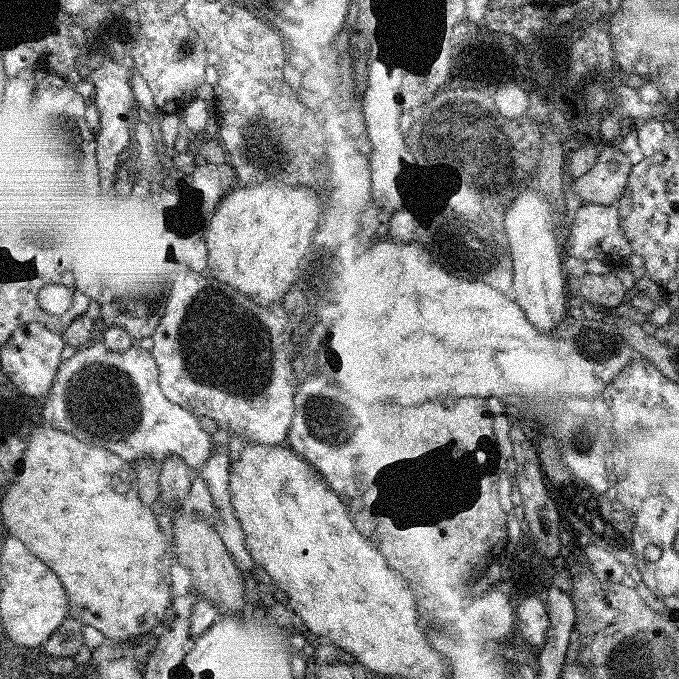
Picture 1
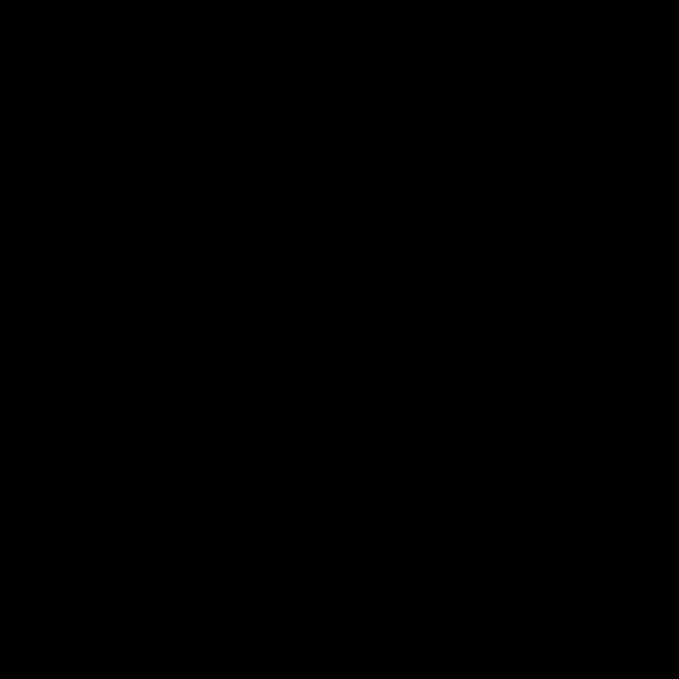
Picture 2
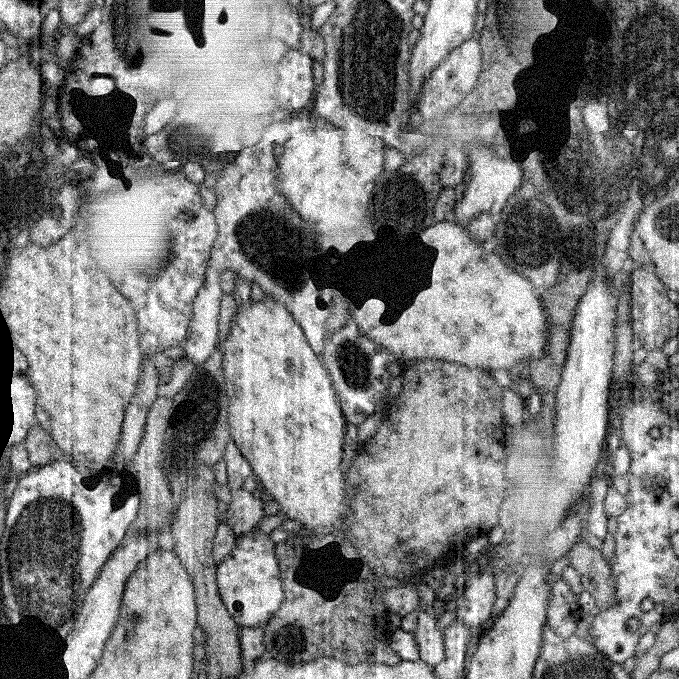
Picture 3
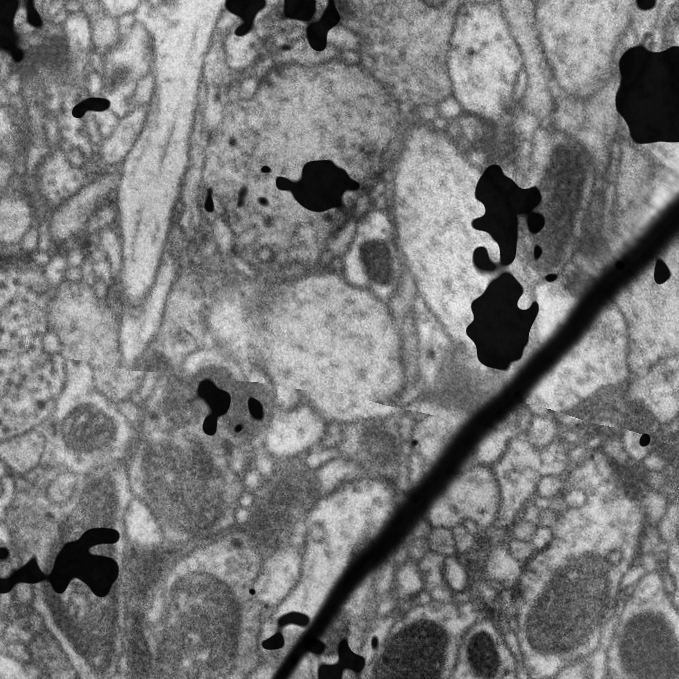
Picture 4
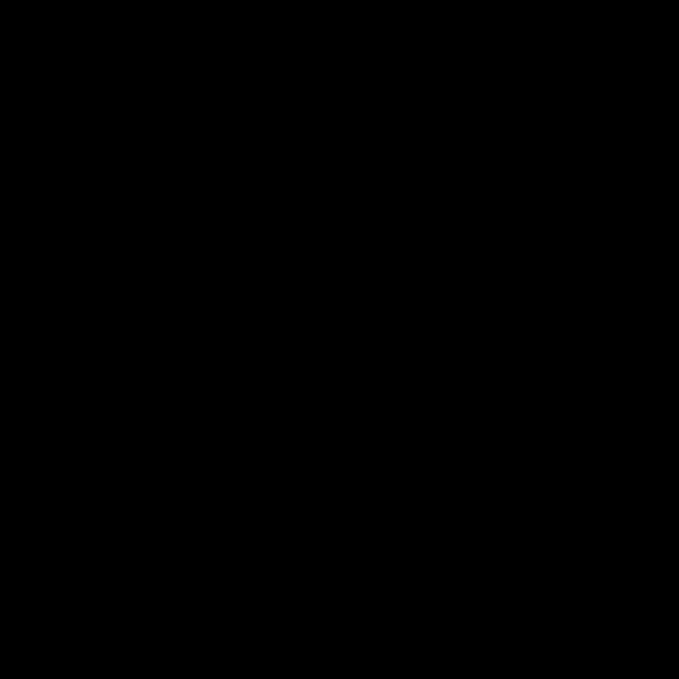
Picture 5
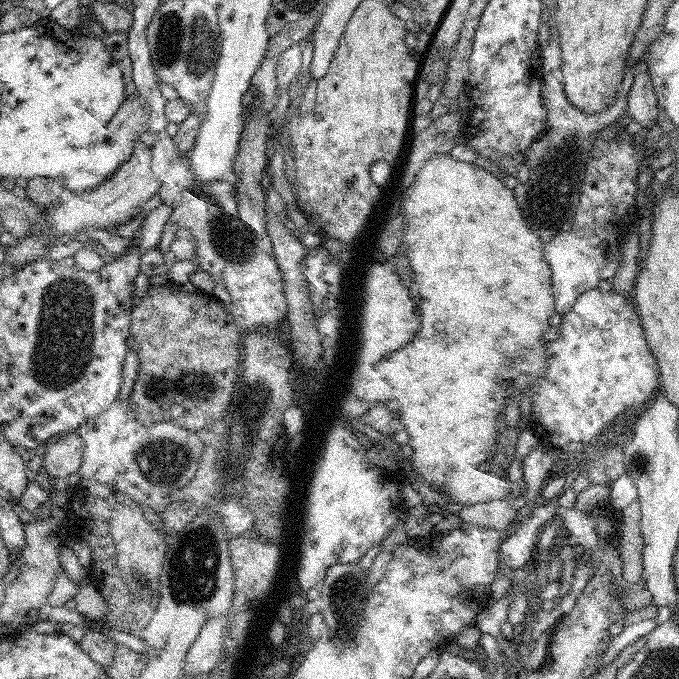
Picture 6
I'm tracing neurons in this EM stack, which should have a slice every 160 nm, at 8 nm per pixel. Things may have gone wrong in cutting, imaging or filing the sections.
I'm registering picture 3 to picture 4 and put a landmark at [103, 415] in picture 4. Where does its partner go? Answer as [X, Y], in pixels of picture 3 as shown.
[654, 228]

